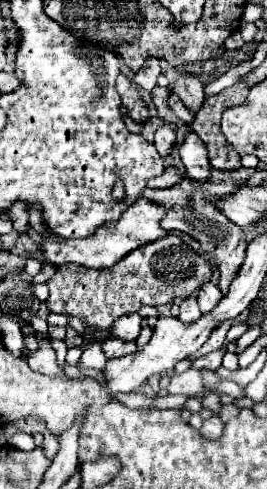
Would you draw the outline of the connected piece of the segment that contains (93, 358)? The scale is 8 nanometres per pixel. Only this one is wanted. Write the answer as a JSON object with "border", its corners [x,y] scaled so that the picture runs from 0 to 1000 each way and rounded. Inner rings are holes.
{"border":[[[337,701],[330,714],[322,714],[322,718],[307,722],[307,730],[300,730],[300,746],[307,746],[307,751],[330,751],[330,755],[367,755],[367,759],[382,759],[390,742],[397,742],[397,730],[390,730],[390,722],[382,722],[382,714],[375,714],[375,701]]]}

